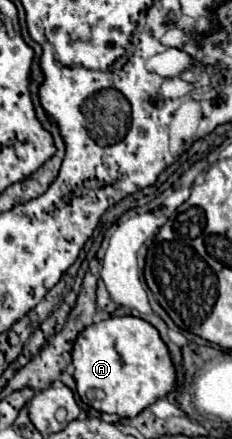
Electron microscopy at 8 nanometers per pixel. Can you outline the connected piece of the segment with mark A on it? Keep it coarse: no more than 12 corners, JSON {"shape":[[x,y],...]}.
{"shape":[[109,316],[75,340],[81,402],[135,418],[175,390],[157,328]]}

